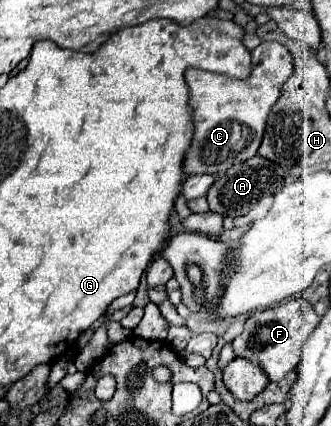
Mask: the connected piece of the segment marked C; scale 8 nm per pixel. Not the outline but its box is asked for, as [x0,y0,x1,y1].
[183,42,293,176]

